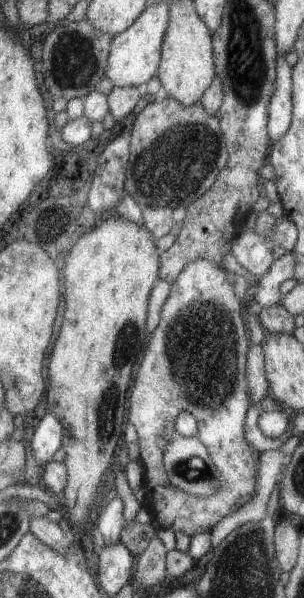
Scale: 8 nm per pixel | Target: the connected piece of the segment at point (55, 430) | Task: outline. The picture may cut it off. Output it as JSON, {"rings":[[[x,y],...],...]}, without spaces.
{"rings":[[[48,411],[35,428],[31,444],[33,455],[39,466],[52,461],[52,457],[63,446],[64,427],[58,417]]]}

